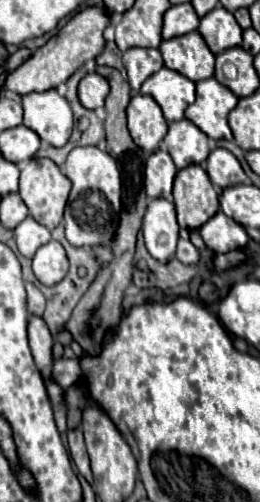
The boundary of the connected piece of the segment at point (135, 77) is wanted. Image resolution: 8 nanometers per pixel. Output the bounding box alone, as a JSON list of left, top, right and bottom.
[122,48,164,90]

